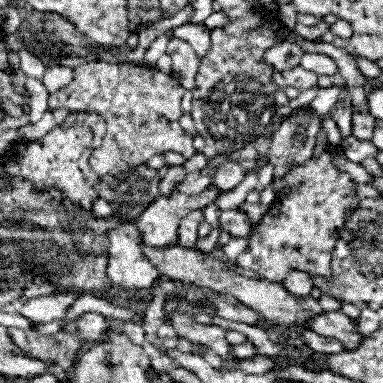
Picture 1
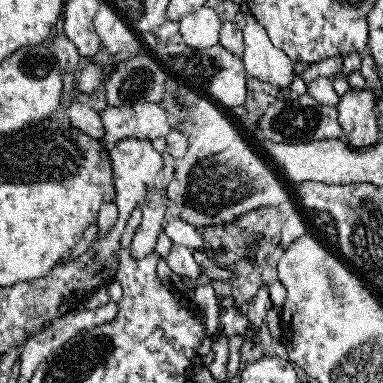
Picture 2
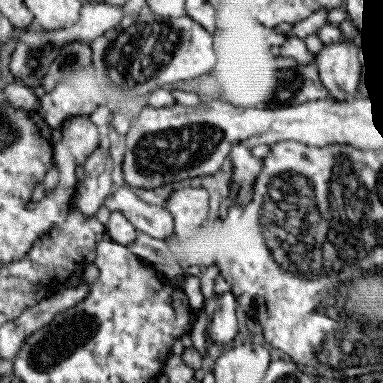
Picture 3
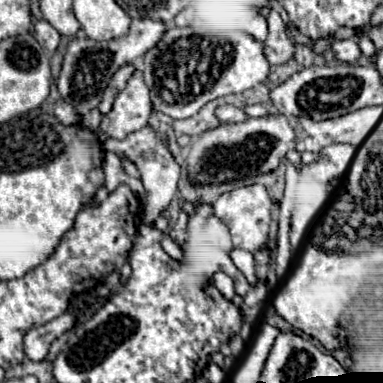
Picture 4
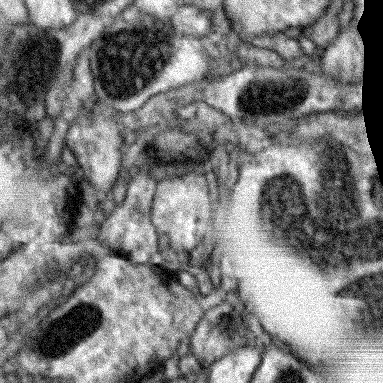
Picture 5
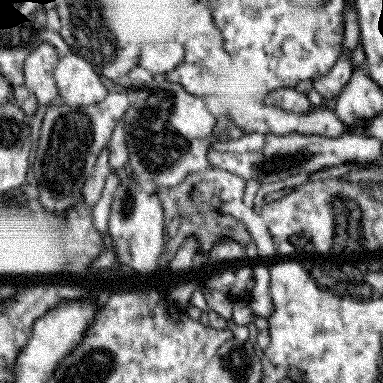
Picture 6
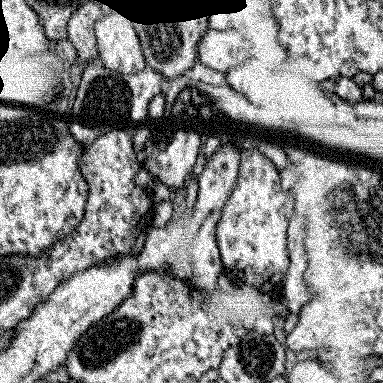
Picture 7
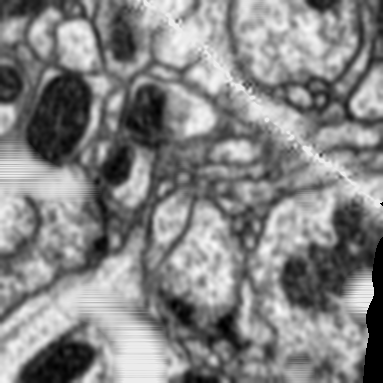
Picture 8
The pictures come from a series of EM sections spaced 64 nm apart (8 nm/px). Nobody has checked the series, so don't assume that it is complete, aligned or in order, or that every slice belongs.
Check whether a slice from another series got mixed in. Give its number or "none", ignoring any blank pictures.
1

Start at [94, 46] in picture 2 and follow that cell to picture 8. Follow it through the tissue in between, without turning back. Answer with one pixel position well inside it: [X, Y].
[41, 35]

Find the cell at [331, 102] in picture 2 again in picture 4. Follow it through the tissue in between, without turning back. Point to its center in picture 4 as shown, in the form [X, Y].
[348, 50]

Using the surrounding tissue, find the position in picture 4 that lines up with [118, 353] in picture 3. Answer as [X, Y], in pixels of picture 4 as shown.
[154, 356]

